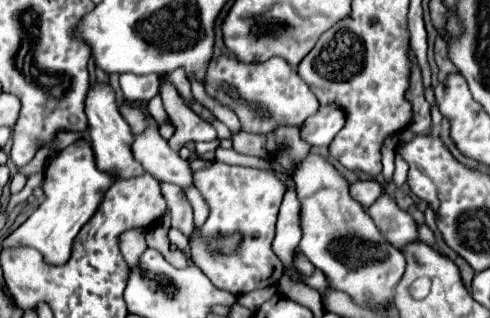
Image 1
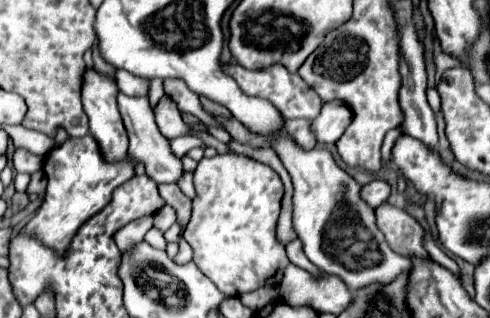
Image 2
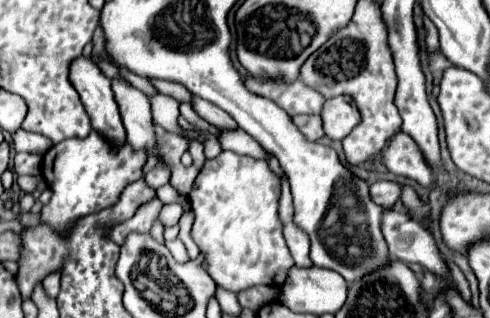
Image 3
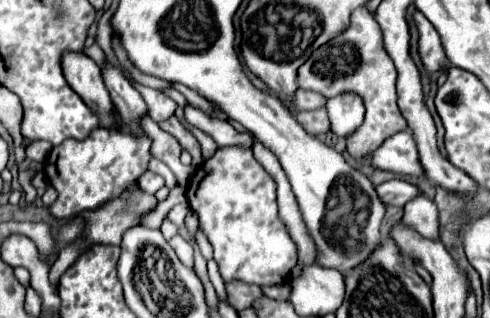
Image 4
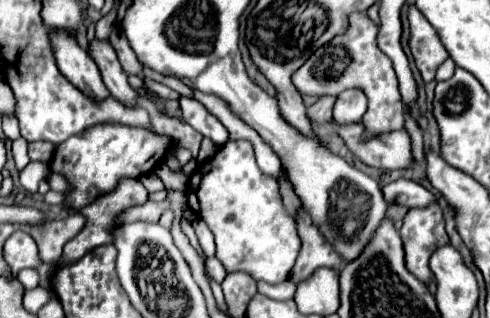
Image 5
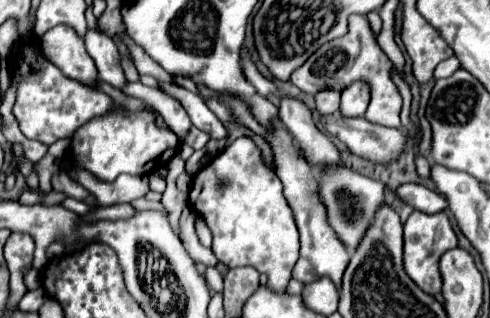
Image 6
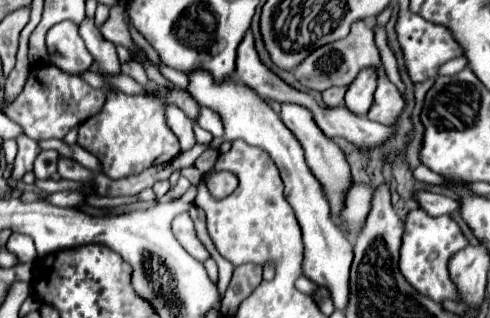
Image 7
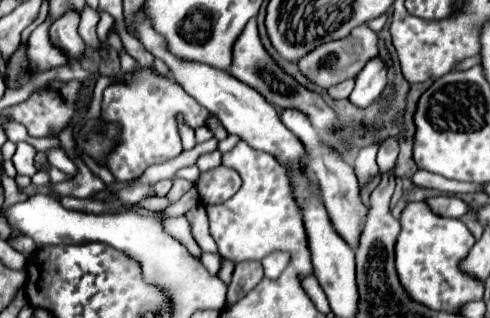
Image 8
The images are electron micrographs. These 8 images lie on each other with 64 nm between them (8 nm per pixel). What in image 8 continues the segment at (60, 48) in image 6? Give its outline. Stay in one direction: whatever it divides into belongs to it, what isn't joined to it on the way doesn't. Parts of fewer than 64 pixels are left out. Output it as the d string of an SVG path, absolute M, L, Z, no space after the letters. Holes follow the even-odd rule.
M68 8L50 26L52 44L64 50L70 56L70 62L74 62L78 56L84 54L84 42L80 40L80 34L78 34L78 20L80 20L80 14L74 8Z

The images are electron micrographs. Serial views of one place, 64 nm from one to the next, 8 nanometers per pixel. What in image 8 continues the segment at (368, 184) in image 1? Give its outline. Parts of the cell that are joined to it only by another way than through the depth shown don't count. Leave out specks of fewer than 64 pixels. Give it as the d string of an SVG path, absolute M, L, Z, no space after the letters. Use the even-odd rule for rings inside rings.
M434 196L428 200L432 212L436 212L438 216L446 216L446 218L462 218L464 214L470 212L470 204L466 204L464 200L456 198L456 196Z

